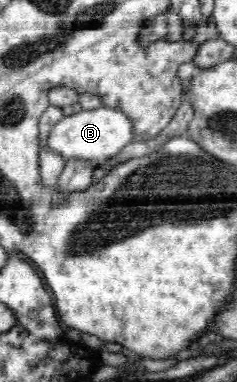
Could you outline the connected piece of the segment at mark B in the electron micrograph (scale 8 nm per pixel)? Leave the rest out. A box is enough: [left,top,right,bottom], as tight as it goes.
[46,106,138,162]

